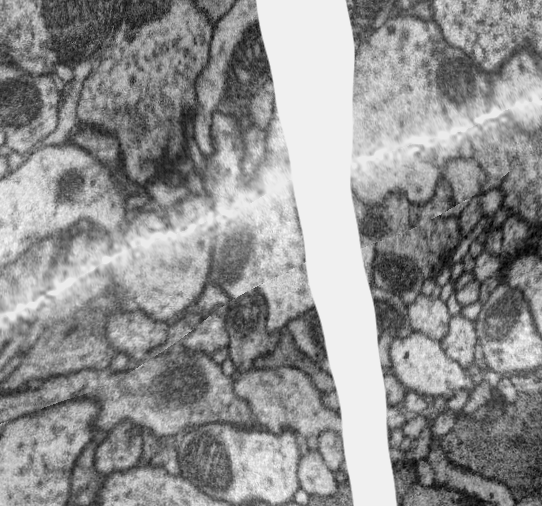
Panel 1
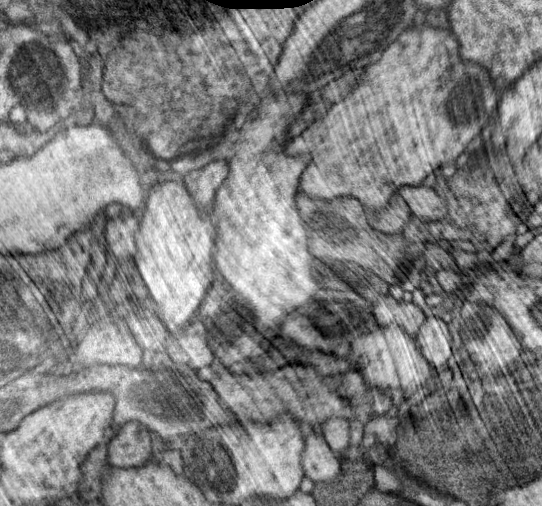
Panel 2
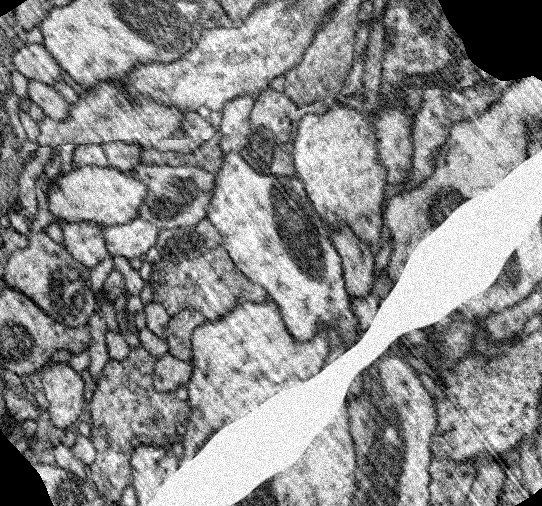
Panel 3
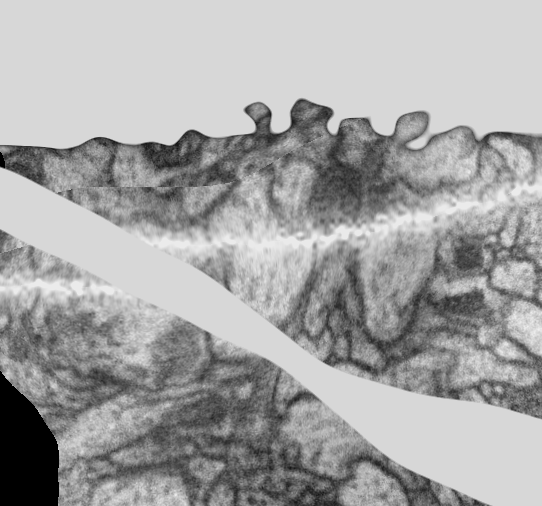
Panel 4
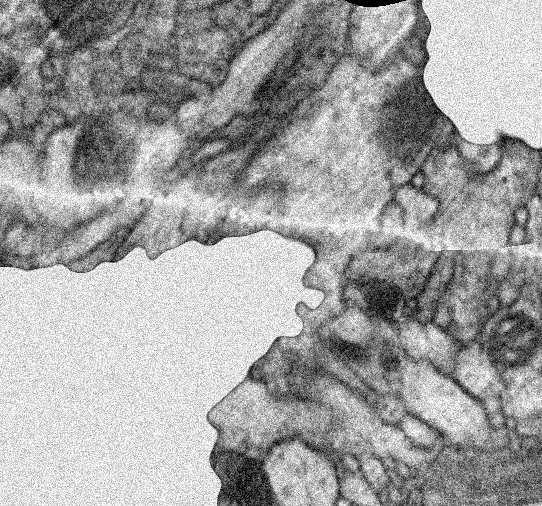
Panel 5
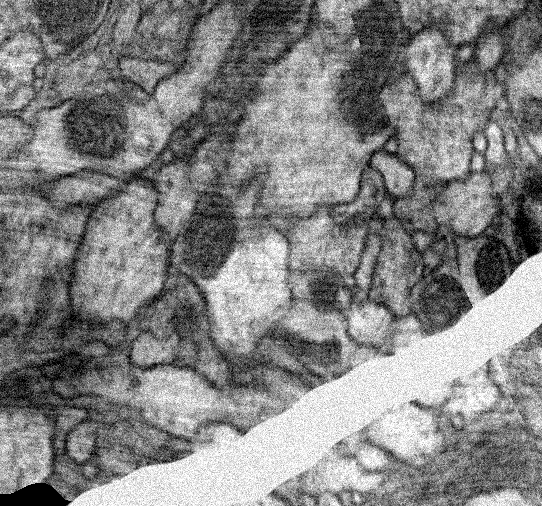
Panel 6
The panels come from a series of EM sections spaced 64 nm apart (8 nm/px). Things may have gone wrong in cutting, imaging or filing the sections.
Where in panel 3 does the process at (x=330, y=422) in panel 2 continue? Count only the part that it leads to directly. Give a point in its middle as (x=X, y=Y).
(x=50, y=102)

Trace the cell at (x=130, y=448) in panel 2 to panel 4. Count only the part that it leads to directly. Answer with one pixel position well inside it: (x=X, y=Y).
(x=220, y=503)

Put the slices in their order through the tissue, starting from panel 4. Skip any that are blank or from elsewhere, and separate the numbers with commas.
4, 6, 5, 3, 1, 2

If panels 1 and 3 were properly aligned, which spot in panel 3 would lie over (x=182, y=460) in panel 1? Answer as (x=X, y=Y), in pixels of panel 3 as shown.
(x=182, y=18)

